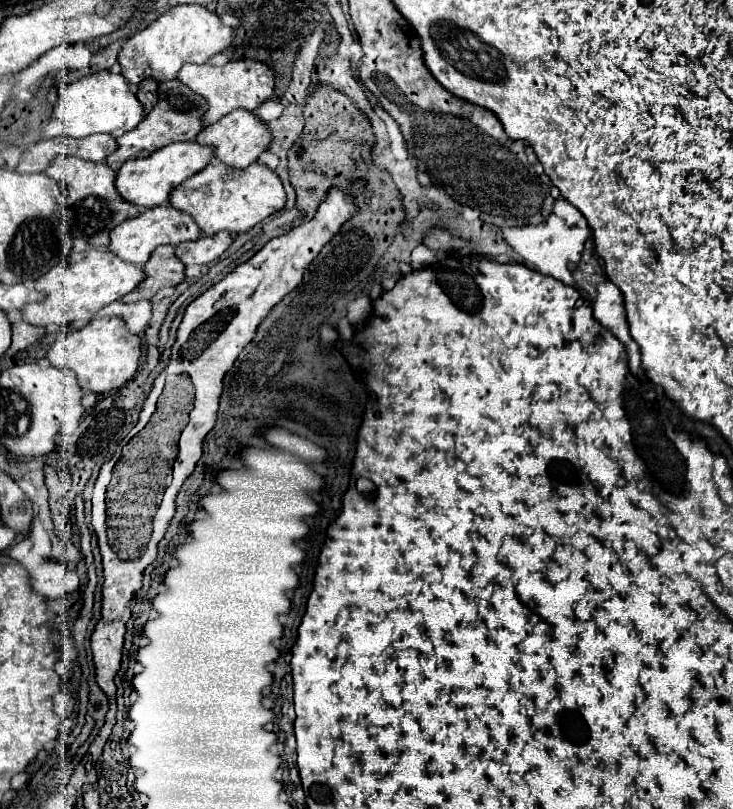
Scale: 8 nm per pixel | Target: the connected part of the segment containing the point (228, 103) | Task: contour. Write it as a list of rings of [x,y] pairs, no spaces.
[[[237,59],[237,61],[229,61],[223,67],[215,67],[215,65],[195,65],[195,63],[187,63],[179,75],[179,81],[183,81],[191,91],[199,93],[201,97],[205,97],[209,101],[209,109],[203,115],[203,123],[215,123],[221,117],[225,117],[227,113],[235,111],[235,109],[249,109],[255,111],[261,103],[265,103],[267,99],[273,97],[275,91],[275,71],[261,63],[261,61],[253,61],[253,59]]]

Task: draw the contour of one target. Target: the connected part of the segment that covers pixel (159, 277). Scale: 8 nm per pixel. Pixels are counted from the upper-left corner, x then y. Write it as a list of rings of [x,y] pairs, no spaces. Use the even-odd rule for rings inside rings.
[[[161,245],[153,251],[151,259],[145,265],[145,273],[145,281],[127,293],[121,299],[123,303],[153,299],[163,287],[177,287],[181,281],[185,281],[185,265],[177,259],[175,247],[169,245]]]

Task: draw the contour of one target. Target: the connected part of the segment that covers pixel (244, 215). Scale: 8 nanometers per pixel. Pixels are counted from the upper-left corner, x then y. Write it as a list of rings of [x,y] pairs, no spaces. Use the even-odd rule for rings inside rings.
[[[211,161],[203,171],[185,179],[171,193],[171,205],[193,215],[197,225],[205,235],[213,235],[217,231],[249,231],[259,221],[269,215],[281,211],[285,207],[285,189],[275,171],[271,171],[263,163],[253,163],[247,169],[229,169],[221,161]]]

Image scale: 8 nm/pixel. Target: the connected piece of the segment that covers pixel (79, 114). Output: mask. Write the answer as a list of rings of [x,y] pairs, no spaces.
[[[101,71],[71,85],[61,85],[57,88],[57,107],[53,117],[63,123],[63,129],[69,137],[89,137],[93,133],[109,133],[113,137],[123,135],[139,125],[145,117],[145,109],[129,89],[129,83],[123,75],[115,75],[111,71]]]

